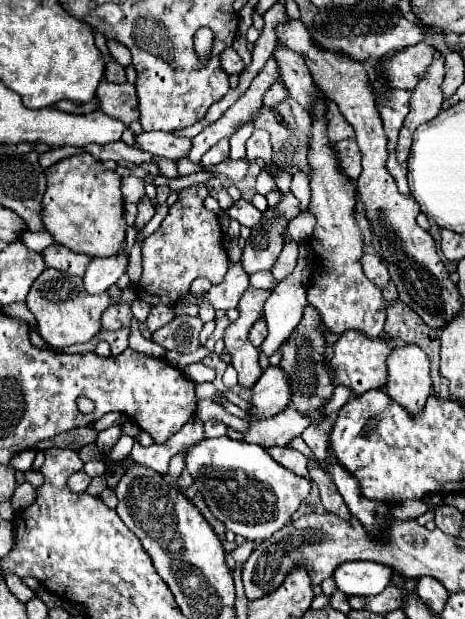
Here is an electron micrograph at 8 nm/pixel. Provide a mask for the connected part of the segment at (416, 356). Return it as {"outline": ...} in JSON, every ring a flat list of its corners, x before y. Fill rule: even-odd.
{"outline":[[416,344,396,346,388,358,386,394,408,414,420,414,432,396,430,360]]}

